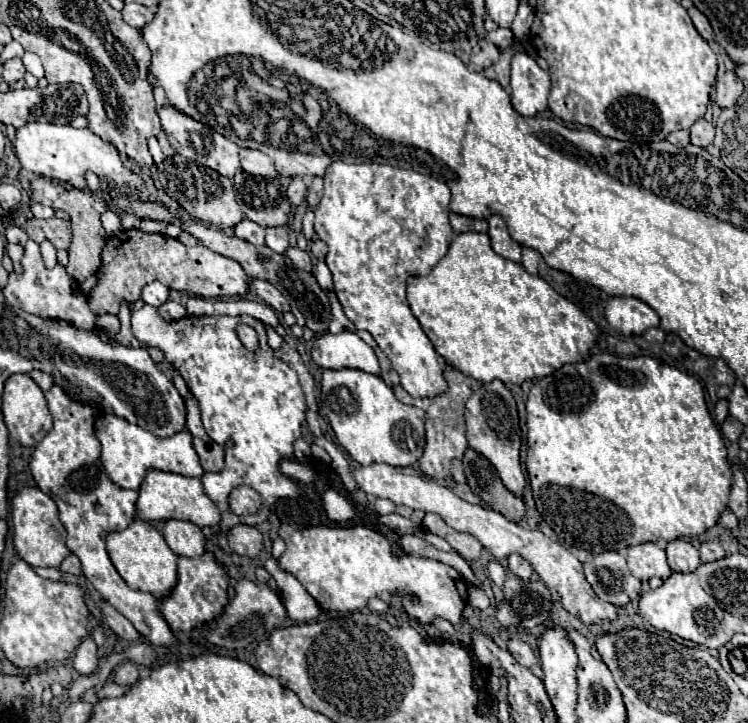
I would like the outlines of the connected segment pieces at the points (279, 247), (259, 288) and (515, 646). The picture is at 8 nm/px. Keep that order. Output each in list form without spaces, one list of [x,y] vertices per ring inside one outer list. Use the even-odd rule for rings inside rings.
[[[266,227],[266,245],[276,253],[286,253],[288,235],[284,227]]]
[[[252,277],[252,279],[250,279],[250,291],[254,291],[262,301],[266,301],[266,303],[268,303],[270,307],[274,307],[276,311],[282,311],[282,313],[290,311],[288,301],[284,299],[284,295],[282,295],[272,283],[260,281],[260,279]]]
[[[510,637],[508,643],[506,643],[508,651],[514,655],[514,659],[518,663],[522,663],[524,667],[528,667],[536,677],[544,677],[542,673],[542,667],[540,667],[540,661],[538,661],[538,655],[532,651],[532,647],[528,643],[524,643],[520,637]]]

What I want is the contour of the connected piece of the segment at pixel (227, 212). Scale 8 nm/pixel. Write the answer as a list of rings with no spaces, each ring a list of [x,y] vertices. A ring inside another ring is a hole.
[[[172,155],[158,165],[158,181],[164,187],[164,191],[180,203],[180,207],[196,221],[214,225],[218,229],[228,229],[234,227],[238,221],[244,219],[236,199],[234,199],[234,189],[232,181],[218,175],[214,169],[200,167],[198,163],[182,157],[182,155]]]

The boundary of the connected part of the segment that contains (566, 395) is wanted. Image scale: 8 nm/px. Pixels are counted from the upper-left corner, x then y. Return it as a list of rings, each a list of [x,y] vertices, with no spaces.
[[[598,353],[592,355],[588,361],[564,365],[552,375],[538,379],[528,393],[526,425],[528,425],[526,469],[536,509],[568,547],[586,549],[590,553],[604,553],[604,551],[624,551],[626,547],[640,545],[646,541],[674,541],[678,537],[694,537],[712,527],[718,521],[724,507],[728,505],[728,493],[732,485],[728,455],[722,433],[718,431],[708,413],[702,385],[698,383],[696,377],[666,363],[660,363],[652,357],[620,357],[612,353]]]

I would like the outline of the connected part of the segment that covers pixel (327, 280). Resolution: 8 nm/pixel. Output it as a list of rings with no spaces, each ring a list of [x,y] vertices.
[[[318,261],[318,265],[314,267],[312,273],[314,273],[316,281],[318,281],[324,289],[332,289],[332,275],[330,275],[330,271],[328,271],[328,267],[326,267],[324,261]]]

